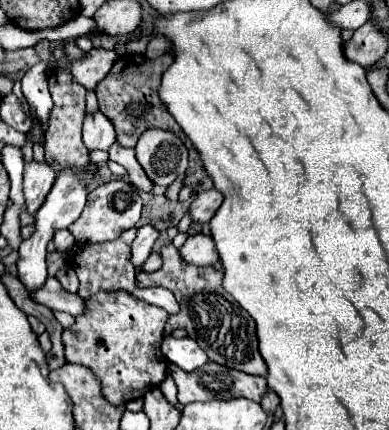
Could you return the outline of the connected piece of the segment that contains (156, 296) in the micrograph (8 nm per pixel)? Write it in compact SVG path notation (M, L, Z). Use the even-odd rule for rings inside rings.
M137 227L123 231L121 237L117 237L115 241L109 243L97 243L97 245L85 245L71 261L71 269L75 271L77 279L79 279L79 291L77 295L81 295L83 299L89 299L91 295L99 293L99 291L127 291L129 295L133 295L139 301L147 301L151 305L157 305L161 309L165 309L167 313L177 313L179 311L179 303L175 301L173 293L167 289L143 289L137 287L135 283L135 267L131 263L131 243L135 239L135 231Z

